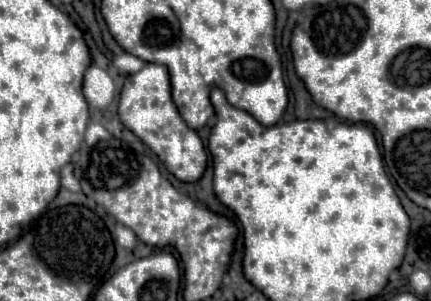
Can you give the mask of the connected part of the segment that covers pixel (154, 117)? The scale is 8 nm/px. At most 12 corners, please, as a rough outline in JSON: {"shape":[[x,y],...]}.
{"shape":[[164,65],[128,75],[118,115],[184,183],[206,169]]}

